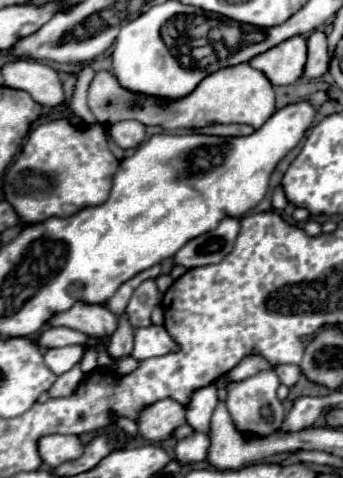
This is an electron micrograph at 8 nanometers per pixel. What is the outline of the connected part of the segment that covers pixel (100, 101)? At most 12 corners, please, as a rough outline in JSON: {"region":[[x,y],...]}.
{"region":[[250,64],[206,76],[164,100],[128,92],[110,72],[90,82],[104,126],[132,118],[190,130],[232,122],[260,128],[274,86]]}

